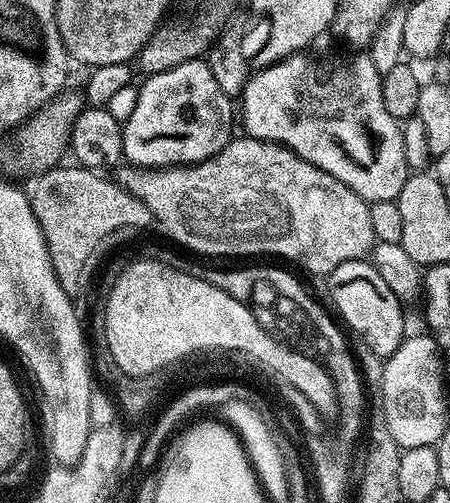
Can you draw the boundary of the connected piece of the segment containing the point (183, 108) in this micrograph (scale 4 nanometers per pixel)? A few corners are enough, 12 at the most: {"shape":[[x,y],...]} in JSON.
{"shape":[[207,59],[139,85],[123,121],[133,168],[200,164],[233,139]]}

